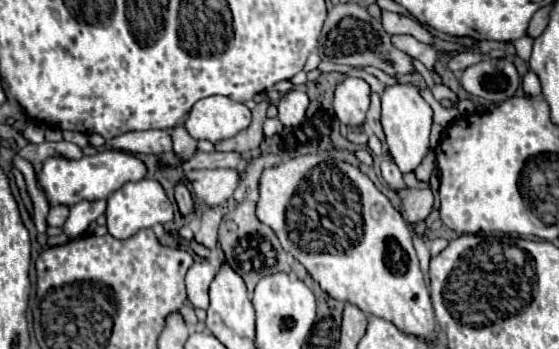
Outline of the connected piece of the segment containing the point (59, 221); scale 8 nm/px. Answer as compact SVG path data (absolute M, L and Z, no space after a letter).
M52 205L50 207L50 213L48 213L48 225L54 225L54 227L62 227L66 217L70 213L70 207L68 205Z

